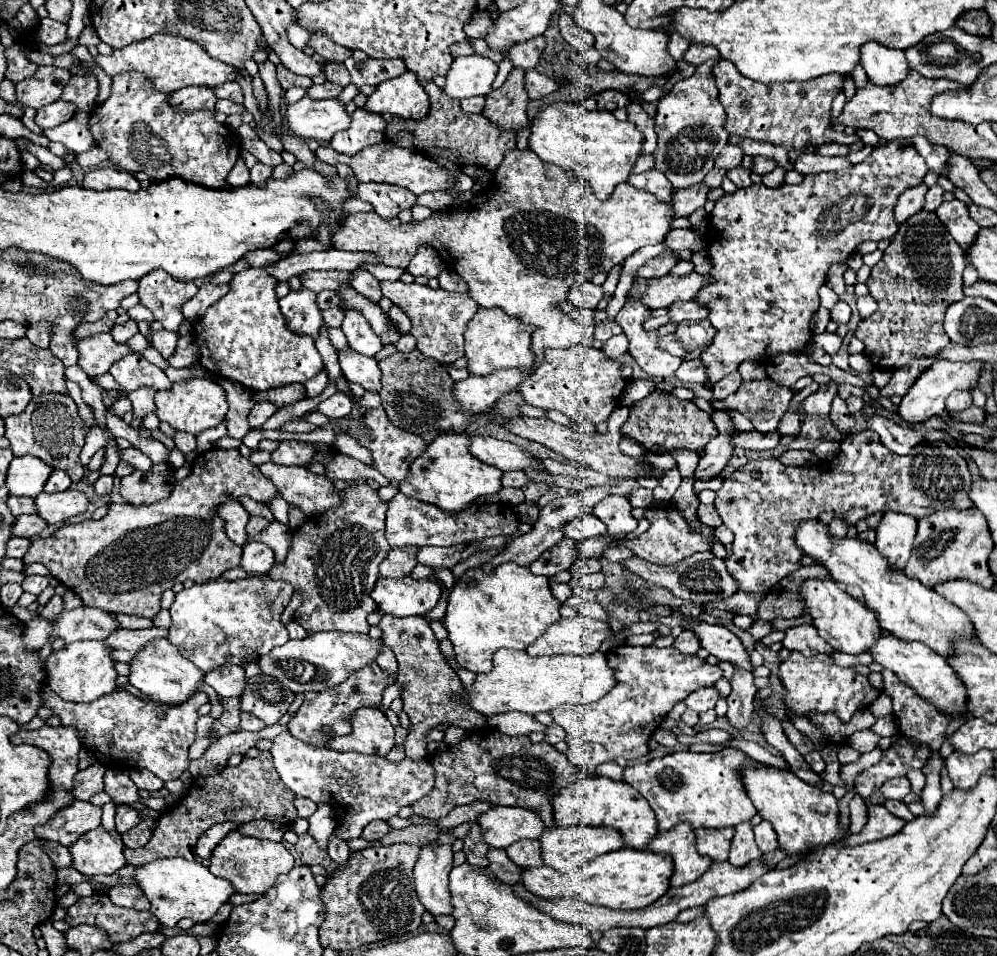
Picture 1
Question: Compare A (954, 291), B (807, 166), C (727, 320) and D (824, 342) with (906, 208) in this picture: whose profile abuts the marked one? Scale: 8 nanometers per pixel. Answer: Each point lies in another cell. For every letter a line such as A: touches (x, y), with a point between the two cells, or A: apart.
A: touches (910, 215)
B: apart
C: touches (897, 201)
D: apart

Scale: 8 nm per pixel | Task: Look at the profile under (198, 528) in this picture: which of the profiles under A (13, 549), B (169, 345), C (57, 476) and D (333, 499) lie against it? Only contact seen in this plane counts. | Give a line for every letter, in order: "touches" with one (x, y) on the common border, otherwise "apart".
A: touches (27, 550)
B: apart
C: apart
D: touches (268, 479)

